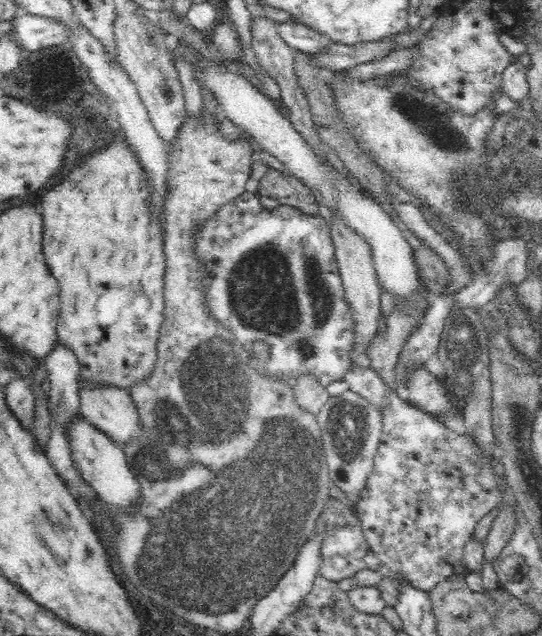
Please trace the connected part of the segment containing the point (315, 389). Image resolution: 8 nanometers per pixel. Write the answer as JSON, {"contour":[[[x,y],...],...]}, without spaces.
{"contour":[[[298,375],[293,386],[294,394],[298,404],[306,411],[312,411],[316,415],[331,396],[327,387],[324,387],[317,377],[313,375]]]}

